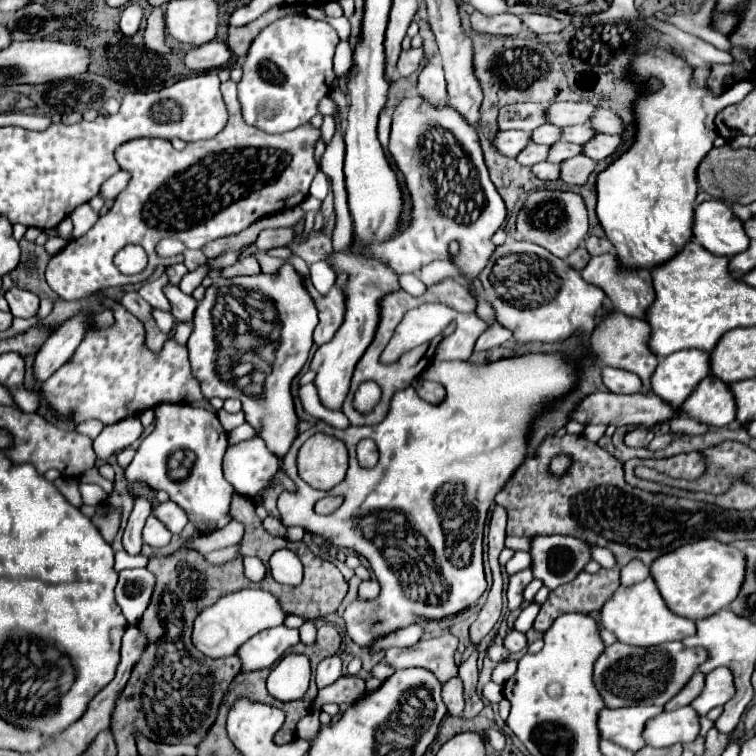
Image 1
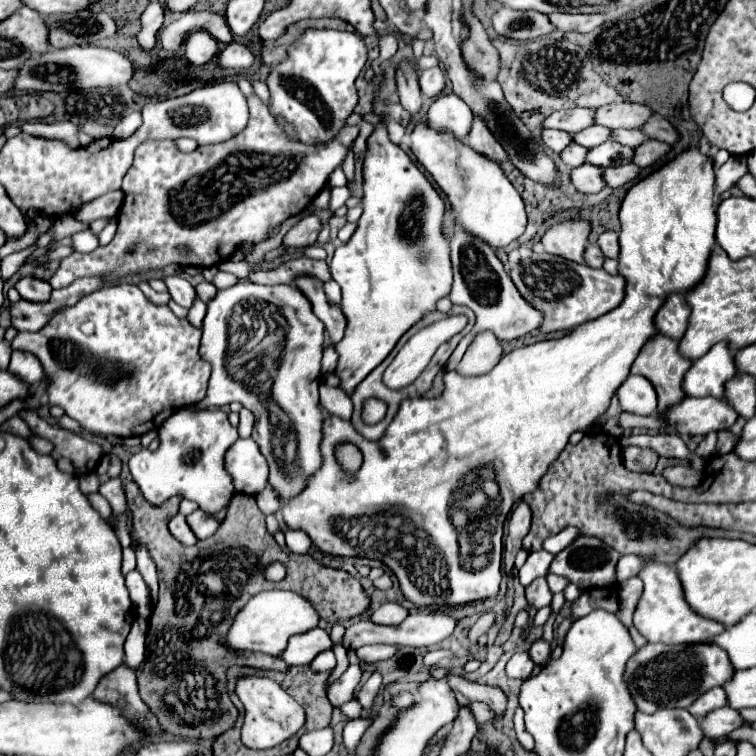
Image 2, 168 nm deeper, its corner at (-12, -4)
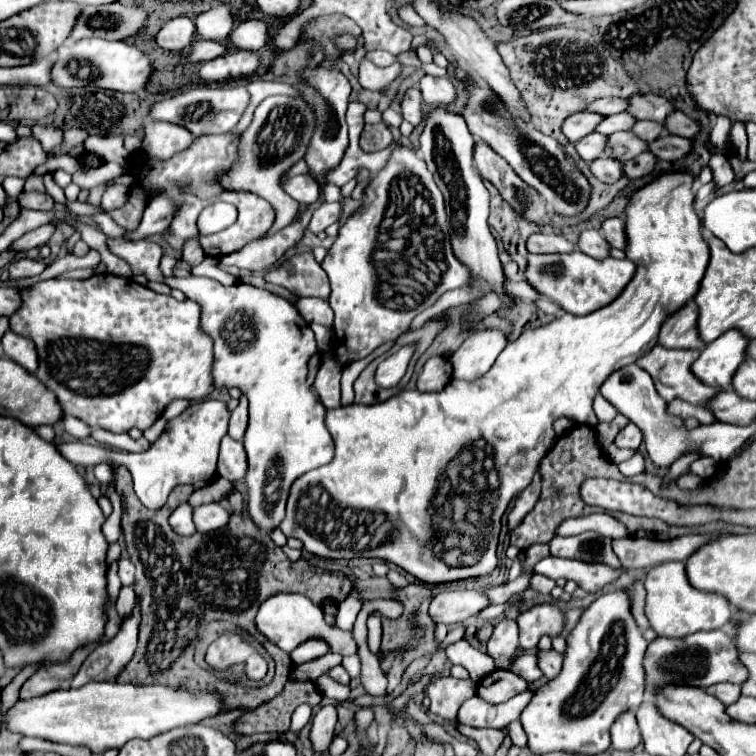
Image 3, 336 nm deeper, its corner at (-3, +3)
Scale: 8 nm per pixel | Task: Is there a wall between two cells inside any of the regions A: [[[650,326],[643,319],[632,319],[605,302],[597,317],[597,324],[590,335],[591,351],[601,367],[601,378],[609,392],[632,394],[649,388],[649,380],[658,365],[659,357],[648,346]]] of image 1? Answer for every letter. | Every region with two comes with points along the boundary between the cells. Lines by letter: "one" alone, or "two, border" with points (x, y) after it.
A: two, border (601, 367), (607, 365), (631, 371), (641, 381), (643, 389)

